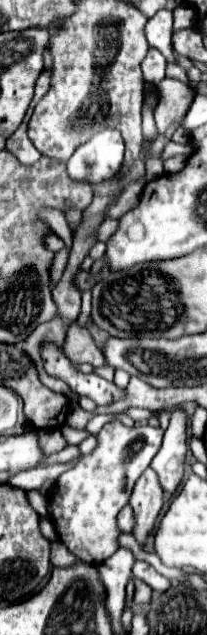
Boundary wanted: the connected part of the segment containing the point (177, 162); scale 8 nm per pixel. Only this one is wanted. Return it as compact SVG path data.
M181 154L172 156L164 162L165 173L177 173L186 164L187 157Z

